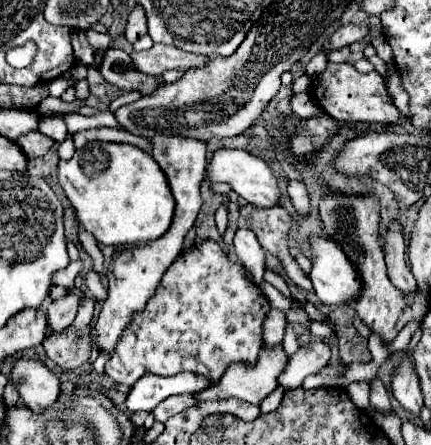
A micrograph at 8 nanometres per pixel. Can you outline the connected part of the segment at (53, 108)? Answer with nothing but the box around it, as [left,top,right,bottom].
[36,96,85,117]

